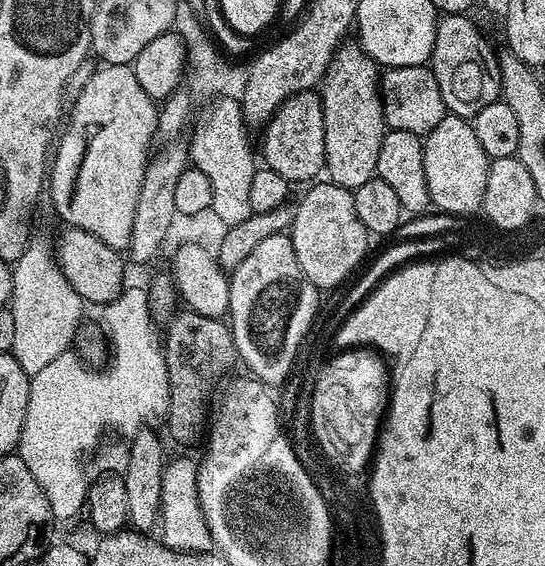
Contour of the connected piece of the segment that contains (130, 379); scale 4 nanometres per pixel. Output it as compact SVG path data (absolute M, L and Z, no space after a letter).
M124 287L123 293L116 300L102 305L101 312L103 312L101 328L109 345L109 359L102 369L103 373L84 363L74 351L68 350L53 358L53 362L49 362L45 370L31 377L29 402L17 455L25 462L25 466L29 466L29 474L37 478L37 486L45 490L45 498L49 498L51 515L56 521L71 520L78 512L80 515L84 511L89 476L83 473L79 463L87 451L88 454L96 447L97 437L100 434L108 430L129 430L125 428L138 430L151 422L154 416L163 418L167 415L170 392L166 358L160 337L155 337L156 321L153 319L149 303L148 289Z

